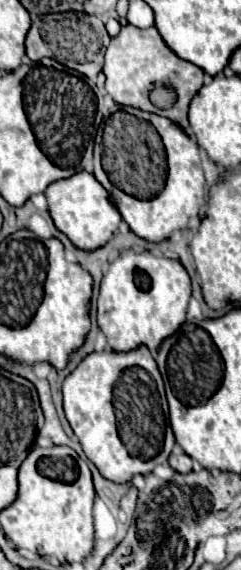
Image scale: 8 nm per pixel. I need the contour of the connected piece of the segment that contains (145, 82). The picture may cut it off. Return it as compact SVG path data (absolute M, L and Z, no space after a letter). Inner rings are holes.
M131 24L123 26L119 36L111 38L111 44L105 52L103 74L107 76L105 90L119 106L133 106L133 108L139 108L145 112L153 112L153 114L173 120L177 126L181 126L187 132L191 130L191 126L187 122L187 108L189 108L189 102L193 100L193 96L203 86L205 74L195 64L189 64L187 60L181 60L179 56L175 56L173 50L161 40L157 28L139 30ZM179 70L181 70L181 78L177 74ZM161 82L169 82L179 94L179 100L175 102L175 106L171 110L157 110L149 102L149 90L153 88L153 84L161 84Z

